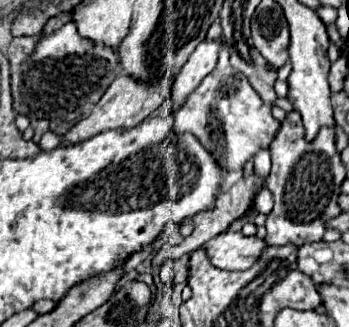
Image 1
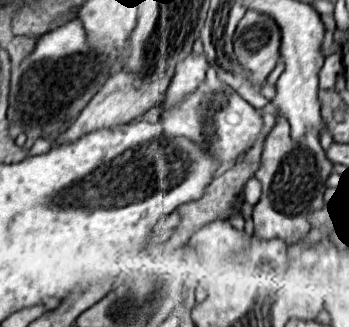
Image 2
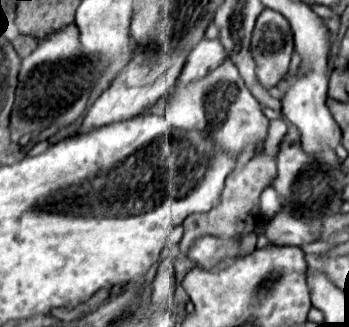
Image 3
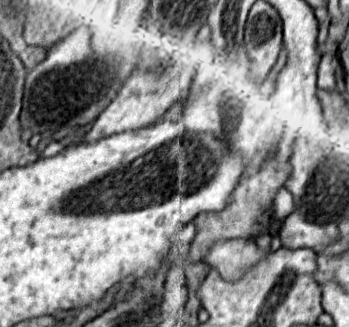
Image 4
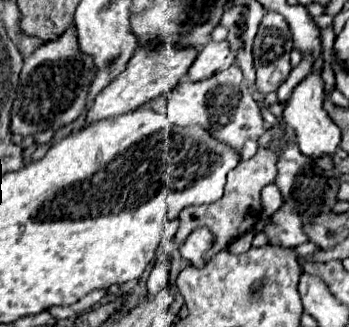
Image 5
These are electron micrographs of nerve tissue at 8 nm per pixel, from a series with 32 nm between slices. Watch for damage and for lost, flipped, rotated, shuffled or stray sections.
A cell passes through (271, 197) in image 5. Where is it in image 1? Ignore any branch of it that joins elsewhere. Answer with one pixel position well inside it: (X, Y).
(264, 202)

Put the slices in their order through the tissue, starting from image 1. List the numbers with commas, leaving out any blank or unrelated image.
1, 2, 4, 3, 5

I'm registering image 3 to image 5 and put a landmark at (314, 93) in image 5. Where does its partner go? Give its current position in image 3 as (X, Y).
(317, 92)

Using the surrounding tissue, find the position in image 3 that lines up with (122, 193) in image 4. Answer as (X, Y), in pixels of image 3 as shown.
(115, 198)

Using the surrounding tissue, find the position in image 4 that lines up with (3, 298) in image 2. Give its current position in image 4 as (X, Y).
(10, 307)

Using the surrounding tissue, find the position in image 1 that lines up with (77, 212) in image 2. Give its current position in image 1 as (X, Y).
(79, 216)

